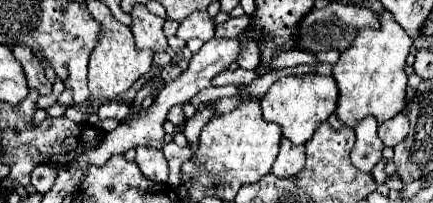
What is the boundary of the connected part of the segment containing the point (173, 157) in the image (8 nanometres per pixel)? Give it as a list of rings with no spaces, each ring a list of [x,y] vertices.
[[[169,143],[169,145],[163,147],[163,153],[165,153],[165,159],[169,163],[169,181],[167,183],[171,187],[179,187],[181,185],[181,165],[185,161],[189,161],[193,151],[191,151],[189,145],[187,147],[179,147],[179,145]]]

